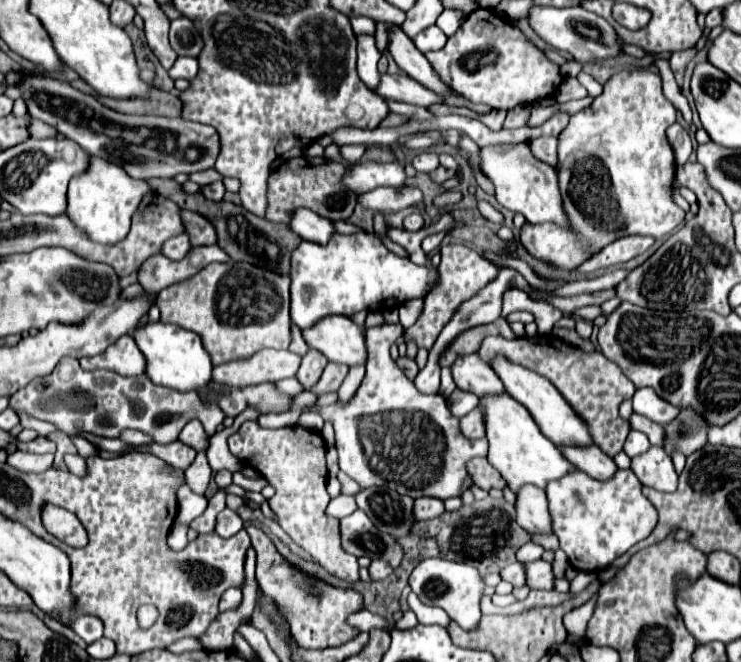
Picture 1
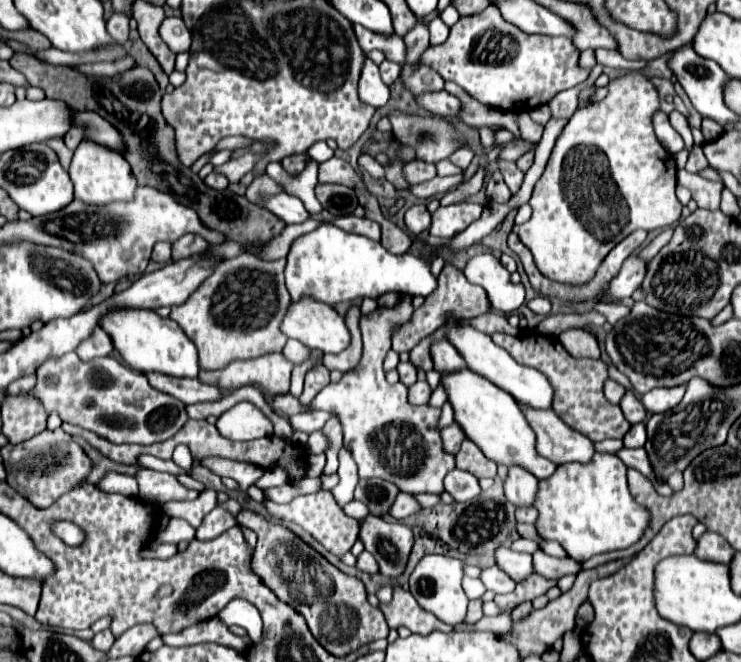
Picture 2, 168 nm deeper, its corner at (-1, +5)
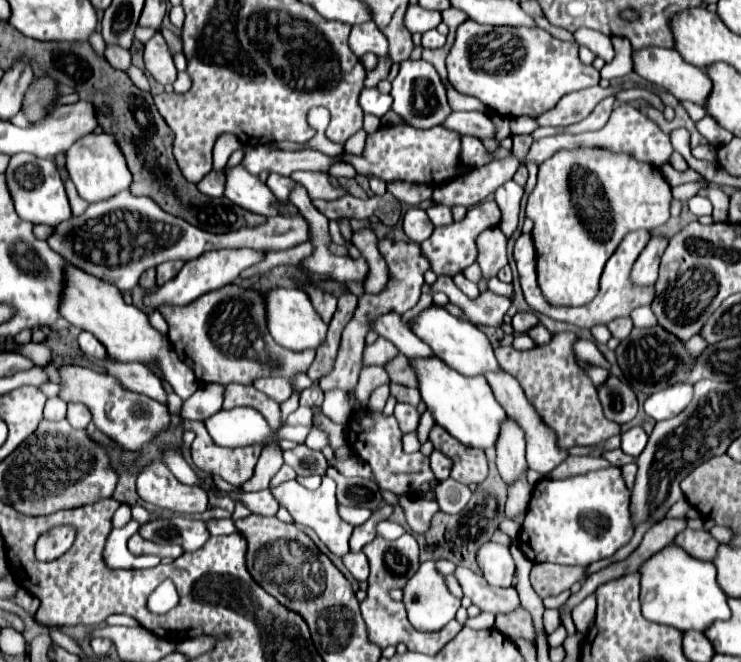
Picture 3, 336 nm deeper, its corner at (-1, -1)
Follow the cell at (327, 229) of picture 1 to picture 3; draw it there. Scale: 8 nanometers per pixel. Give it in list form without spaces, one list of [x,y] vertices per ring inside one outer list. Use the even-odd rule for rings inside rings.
[[[240,164],[232,170],[224,170],[224,174],[228,174],[228,184],[226,184],[226,192],[224,192],[224,196],[228,200],[232,200],[234,204],[240,204],[248,212],[262,214],[266,218],[280,214],[278,198],[270,192],[270,188],[266,184],[262,184],[258,180],[258,176],[244,172],[244,168],[240,168]]]

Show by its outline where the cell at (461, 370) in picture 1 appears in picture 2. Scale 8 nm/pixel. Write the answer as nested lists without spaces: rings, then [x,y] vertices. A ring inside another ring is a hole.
[[[432,342],[432,360],[434,370],[438,370],[440,374],[450,374],[466,366],[464,358],[456,352],[456,348],[450,342]]]

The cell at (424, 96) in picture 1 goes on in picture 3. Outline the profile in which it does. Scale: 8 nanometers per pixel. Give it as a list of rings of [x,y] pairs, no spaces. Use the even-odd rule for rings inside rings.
[[[452,112],[444,122],[444,128],[454,130],[458,134],[468,134],[476,138],[492,138],[494,136],[494,124],[490,122],[488,114],[484,112]]]

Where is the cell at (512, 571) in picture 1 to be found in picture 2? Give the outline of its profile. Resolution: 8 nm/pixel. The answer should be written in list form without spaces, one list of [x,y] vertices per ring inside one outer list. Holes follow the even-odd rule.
[[[490,566],[490,568],[484,568],[480,572],[480,580],[482,584],[486,586],[486,590],[492,590],[494,594],[508,594],[514,590],[516,582],[512,578],[508,578],[498,566]]]

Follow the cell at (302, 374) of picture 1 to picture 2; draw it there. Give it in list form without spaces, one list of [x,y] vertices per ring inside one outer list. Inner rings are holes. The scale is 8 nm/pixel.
[[[324,366],[314,368],[306,374],[306,382],[304,382],[304,392],[300,394],[300,402],[302,400],[312,400],[326,384],[330,382],[330,374]]]

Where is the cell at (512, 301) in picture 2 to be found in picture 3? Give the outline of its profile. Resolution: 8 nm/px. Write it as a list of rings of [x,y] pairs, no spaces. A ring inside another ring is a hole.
[[[488,228],[484,234],[478,236],[478,264],[482,270],[482,280],[478,282],[480,292],[488,292],[488,280],[498,274],[502,266],[508,264],[506,260],[506,236],[502,230]]]

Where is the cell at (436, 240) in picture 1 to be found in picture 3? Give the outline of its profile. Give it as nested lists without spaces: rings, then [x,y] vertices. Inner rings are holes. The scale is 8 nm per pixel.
[[[486,200],[480,202],[472,208],[468,208],[468,214],[464,216],[464,220],[460,222],[452,222],[446,226],[436,226],[432,236],[428,240],[424,240],[420,246],[424,250],[424,254],[432,260],[432,264],[440,270],[464,270],[466,266],[470,266],[476,260],[476,238],[480,232],[484,232],[486,228],[494,228],[500,224],[500,208],[494,200]]]

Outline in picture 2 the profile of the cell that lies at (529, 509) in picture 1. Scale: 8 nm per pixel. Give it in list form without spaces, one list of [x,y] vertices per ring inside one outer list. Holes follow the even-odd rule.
[[[522,466],[508,468],[508,476],[504,480],[504,492],[514,506],[532,506],[536,488],[538,480],[532,474],[528,474],[528,470],[522,470]]]

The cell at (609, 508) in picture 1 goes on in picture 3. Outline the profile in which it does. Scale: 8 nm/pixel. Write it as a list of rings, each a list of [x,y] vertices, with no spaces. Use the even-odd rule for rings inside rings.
[[[608,466],[566,480],[542,478],[532,492],[520,532],[520,548],[532,562],[588,566],[614,556],[632,536],[630,492],[622,480],[620,468]]]

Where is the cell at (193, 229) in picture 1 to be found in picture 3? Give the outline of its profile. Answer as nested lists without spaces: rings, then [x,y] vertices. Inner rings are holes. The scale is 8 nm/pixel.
[[[170,260],[170,262],[162,262],[156,268],[156,276],[158,276],[158,286],[172,280],[172,276],[176,276],[176,272],[180,272],[180,268],[184,266],[184,260]]]

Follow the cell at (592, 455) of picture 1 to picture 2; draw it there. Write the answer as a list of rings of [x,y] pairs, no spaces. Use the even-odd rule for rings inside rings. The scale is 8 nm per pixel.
[[[520,404],[528,424],[536,434],[536,450],[550,462],[590,462],[594,456],[594,444],[580,432],[566,426],[552,410],[532,410]]]

